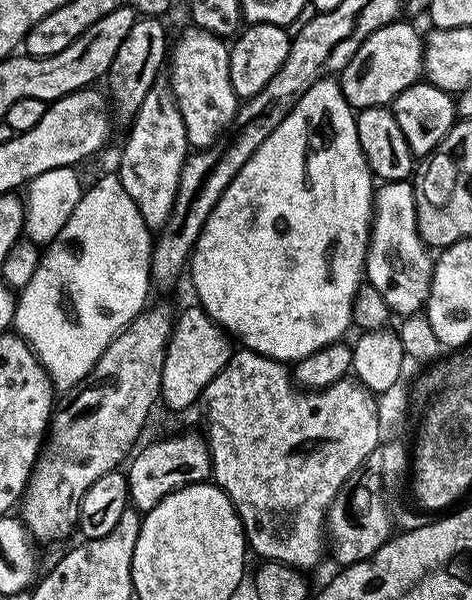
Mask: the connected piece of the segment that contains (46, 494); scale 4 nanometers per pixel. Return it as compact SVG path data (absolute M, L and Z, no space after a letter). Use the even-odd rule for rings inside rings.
M153 306L143 309L107 345L86 385L63 411L60 409L54 415L49 441L35 463L27 482L27 493L21 499L21 521L36 543L59 542L76 533L85 492L97 476L105 476L105 472L116 469L119 461L136 449L135 441L155 402L157 406L160 401L159 389L167 340L171 337L173 310L171 314L167 306Z

